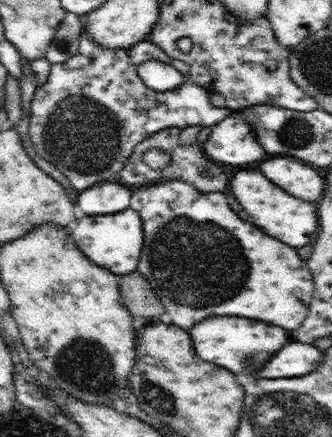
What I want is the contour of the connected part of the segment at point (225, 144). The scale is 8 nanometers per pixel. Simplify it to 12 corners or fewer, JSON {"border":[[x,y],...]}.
{"border":[[241,113],[215,124],[202,144],[215,163],[247,165],[265,149]]}

